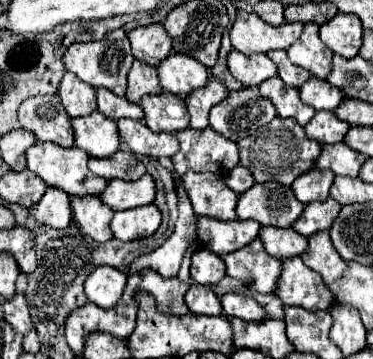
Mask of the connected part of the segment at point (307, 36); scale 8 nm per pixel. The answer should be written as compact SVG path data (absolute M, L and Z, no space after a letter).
M306 23L300 39L288 49L288 57L298 67L308 69L314 77L326 79L332 69L334 53L320 41L318 29L320 27L314 23Z

